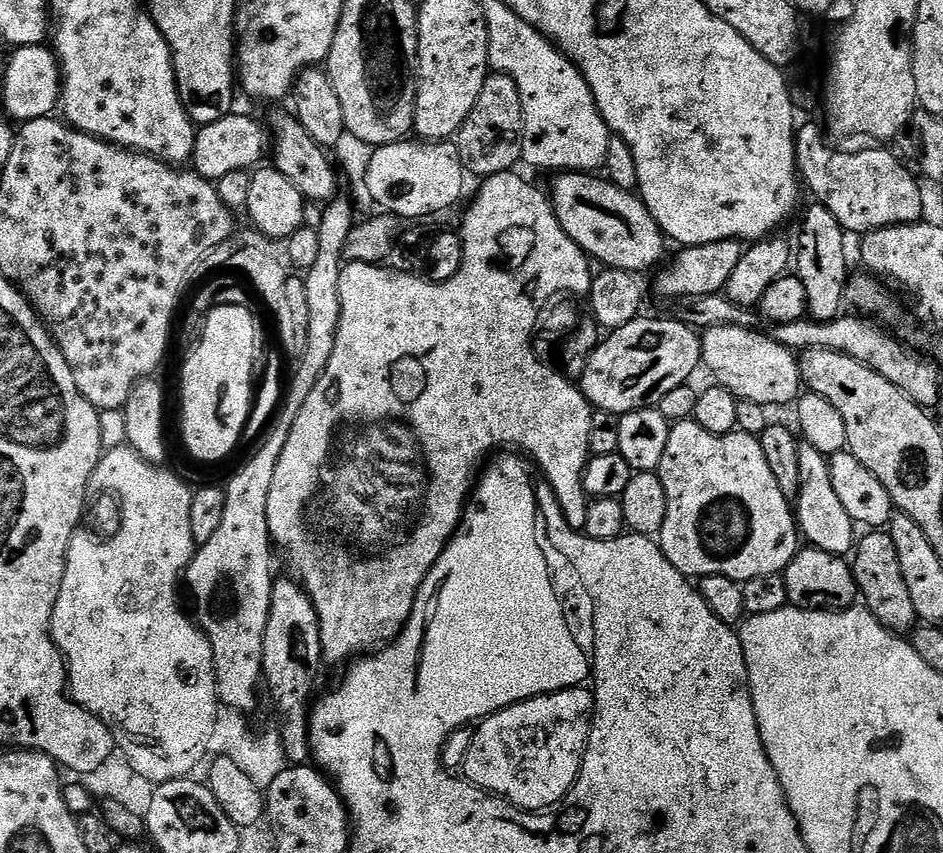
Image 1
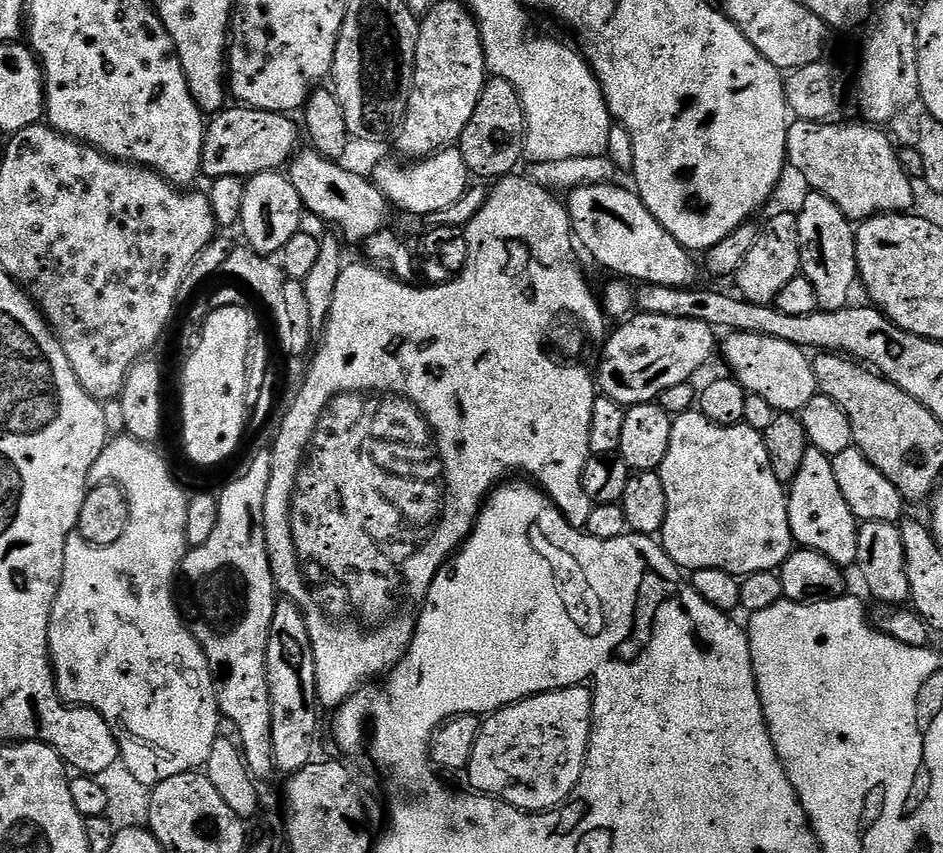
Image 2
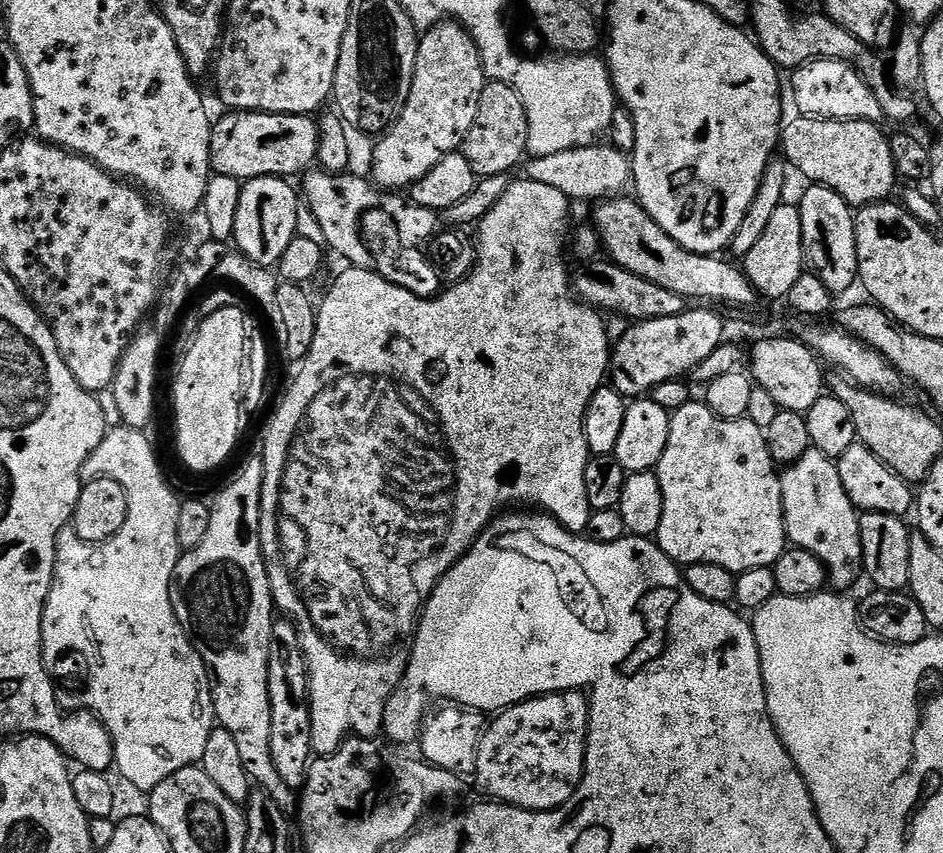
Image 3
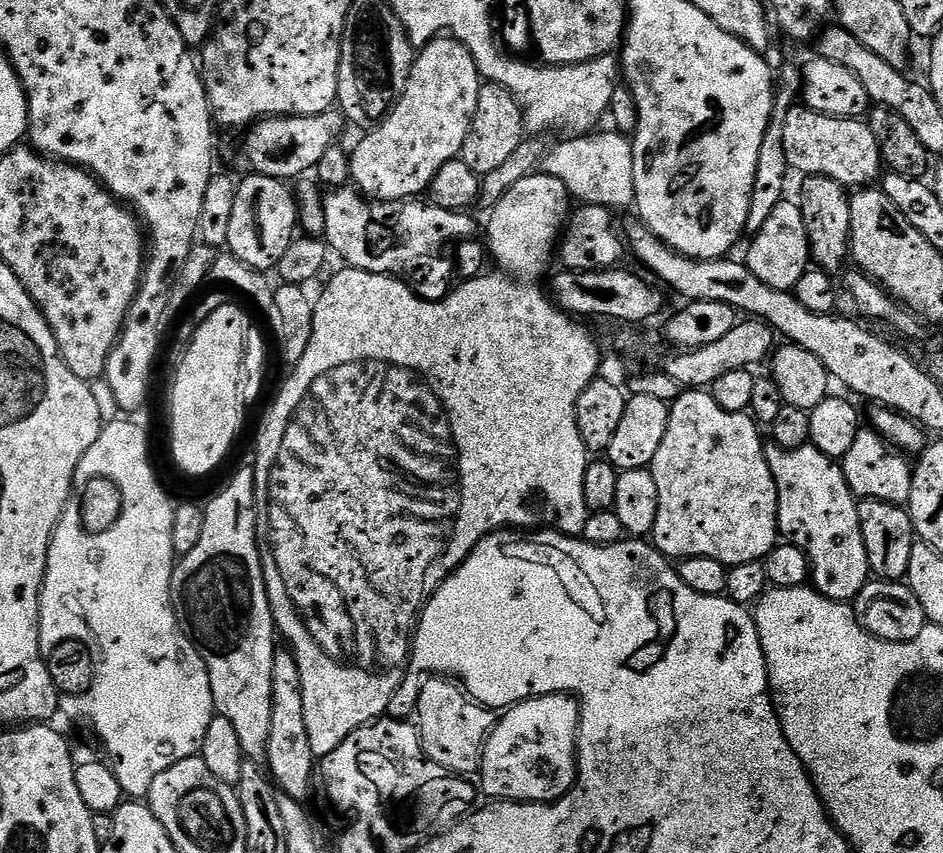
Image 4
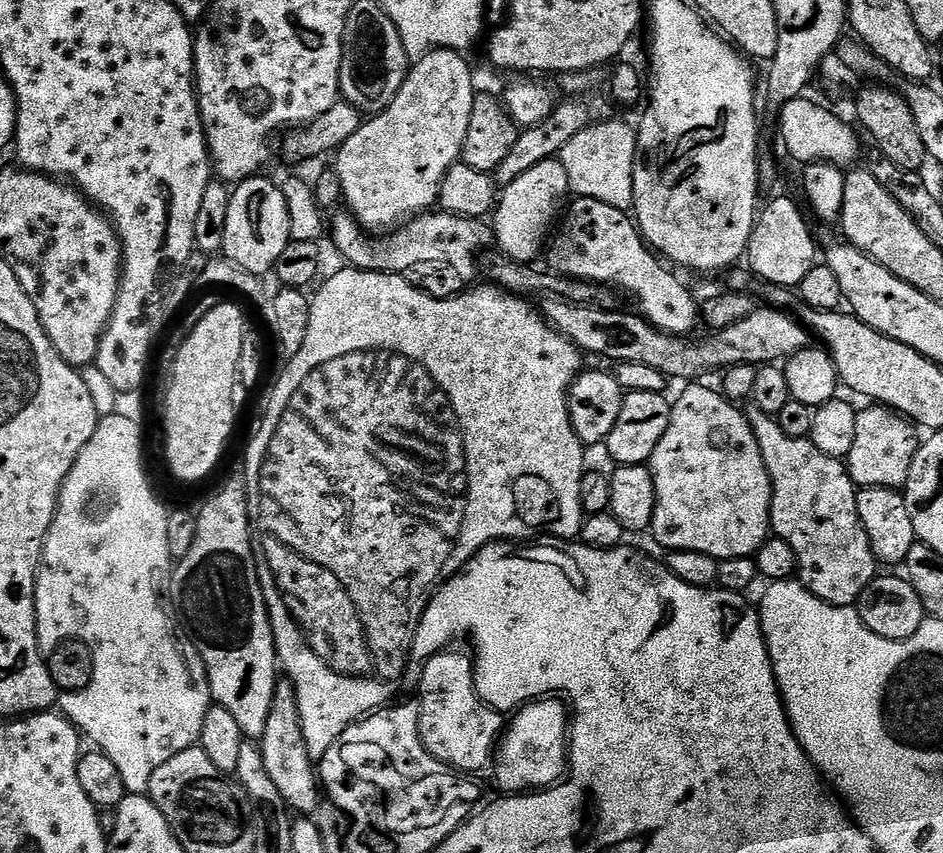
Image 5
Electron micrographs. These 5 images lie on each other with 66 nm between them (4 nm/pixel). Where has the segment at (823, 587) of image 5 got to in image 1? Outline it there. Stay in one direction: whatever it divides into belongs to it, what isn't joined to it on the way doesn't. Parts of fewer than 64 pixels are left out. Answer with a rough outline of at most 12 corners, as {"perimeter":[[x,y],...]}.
{"perimeter":[[801,443],[798,531],[847,557],[858,528],[830,483],[828,457]]}

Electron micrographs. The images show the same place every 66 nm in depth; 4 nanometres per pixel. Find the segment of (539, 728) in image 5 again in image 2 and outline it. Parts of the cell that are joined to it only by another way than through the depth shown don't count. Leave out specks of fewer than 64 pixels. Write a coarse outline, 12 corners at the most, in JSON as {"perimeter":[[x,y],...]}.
{"perimeter":[[593,695],[531,696],[481,723],[469,787],[520,811],[581,780]]}

